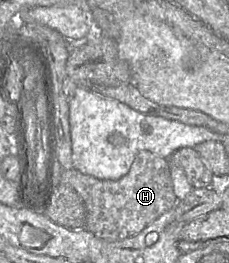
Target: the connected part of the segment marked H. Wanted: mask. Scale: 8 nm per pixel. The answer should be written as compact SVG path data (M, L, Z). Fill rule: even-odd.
M149 151L138 152L128 173L118 180L98 179L73 167L63 169L59 184L69 185L81 197L86 209L86 229L108 241L123 240L140 233L178 202L168 159Z

